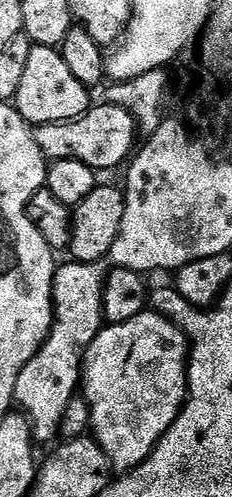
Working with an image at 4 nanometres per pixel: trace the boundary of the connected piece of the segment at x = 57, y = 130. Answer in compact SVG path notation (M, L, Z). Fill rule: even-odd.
M101 102L101 107L89 106L85 115L61 123L47 123L35 128L34 134L42 149L45 159L77 159L93 167L97 173L104 173L119 163L125 164L137 146L138 126L134 117L124 108L108 102Z

